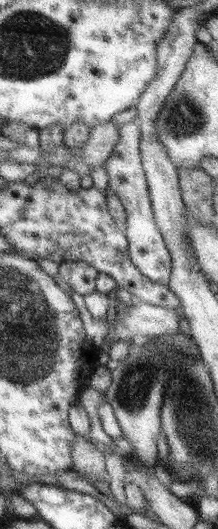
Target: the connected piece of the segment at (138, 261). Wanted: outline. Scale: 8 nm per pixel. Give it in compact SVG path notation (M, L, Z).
M135 119L119 125L119 128L120 137L118 143L110 152L109 158L104 165L109 176L108 182L126 210L125 232L129 245L129 259L148 280L168 286L173 262L167 245L165 245L165 240L154 222L154 212L152 211L146 172L142 165L140 153L141 127Z

